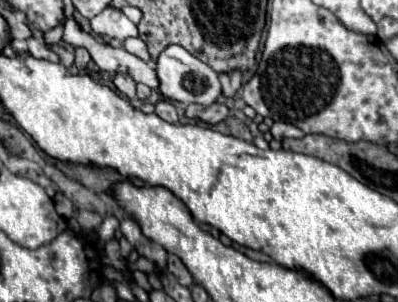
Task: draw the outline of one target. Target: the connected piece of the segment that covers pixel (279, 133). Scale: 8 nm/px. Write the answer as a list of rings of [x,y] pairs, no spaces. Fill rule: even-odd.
[[[279,121],[279,123],[273,123],[273,125],[271,125],[271,135],[273,135],[273,139],[281,141],[281,139],[285,139],[285,137],[303,137],[305,133],[303,133],[301,129],[297,129],[295,125],[291,125],[291,123]]]

